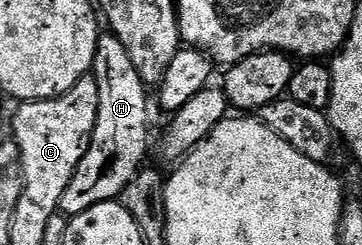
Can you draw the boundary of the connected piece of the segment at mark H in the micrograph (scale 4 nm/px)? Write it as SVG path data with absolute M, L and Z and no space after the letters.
M111 33L101 34L96 43L96 52L90 74L98 81L98 109L92 130L92 138L84 148L84 155L78 161L78 169L70 177L70 185L62 193L60 211L71 217L90 209L99 203L115 200L126 189L126 185L141 170L144 154L148 151L148 95L142 77L138 77L138 69L134 69L122 41Z

